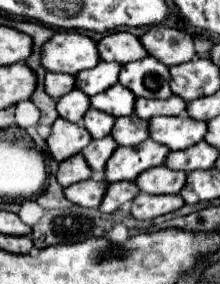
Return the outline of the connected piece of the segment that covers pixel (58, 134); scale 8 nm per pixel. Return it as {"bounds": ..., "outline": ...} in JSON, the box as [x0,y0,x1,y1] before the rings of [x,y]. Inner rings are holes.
{"bounds":[46,118,92,162],"outline":[[[58,118],[52,126],[52,134],[48,136],[46,144],[56,162],[62,162],[78,152],[92,140],[92,136],[86,132],[84,126],[72,124],[64,118]]]}

